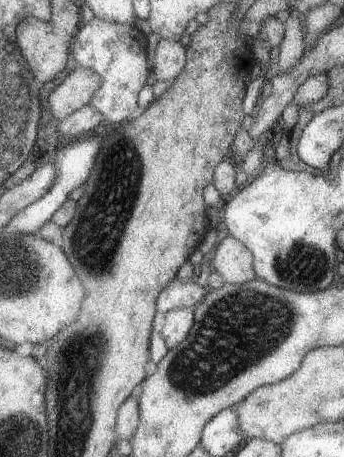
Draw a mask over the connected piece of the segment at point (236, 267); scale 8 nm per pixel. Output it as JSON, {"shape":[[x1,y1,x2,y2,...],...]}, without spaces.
{"shape":[[222,233,210,255,210,267,224,283,244,283,255,278,251,253,231,235]]}

